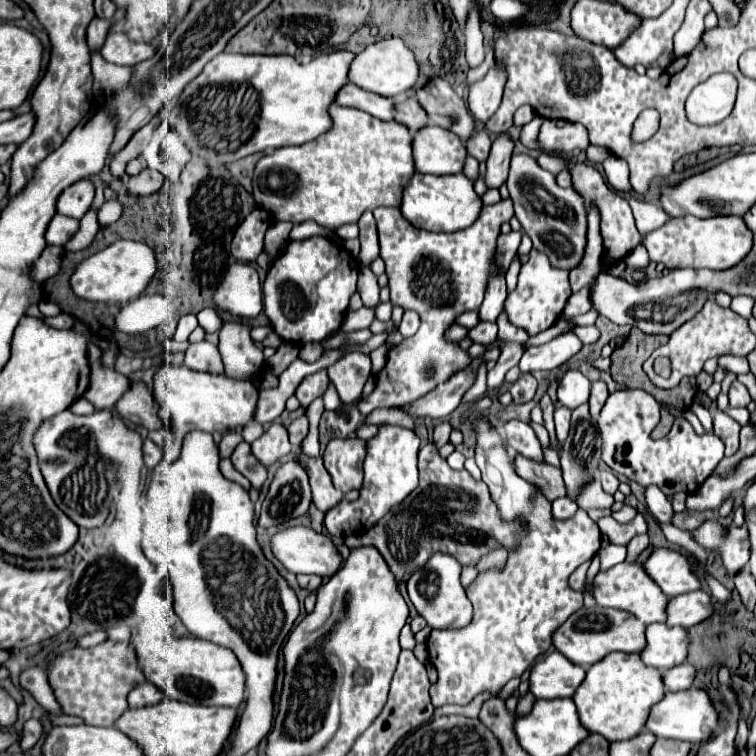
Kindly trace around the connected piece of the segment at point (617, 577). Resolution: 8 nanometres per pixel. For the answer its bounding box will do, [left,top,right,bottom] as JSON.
[585,562,667,624]

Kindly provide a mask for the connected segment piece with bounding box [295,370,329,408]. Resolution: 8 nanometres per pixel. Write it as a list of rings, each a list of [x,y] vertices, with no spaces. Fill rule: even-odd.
[[[321,370],[321,372],[317,372],[317,374],[307,376],[307,378],[299,384],[299,388],[297,388],[295,396],[297,396],[297,400],[301,402],[301,406],[303,406],[303,408],[307,408],[315,398],[319,398],[319,396],[323,396],[323,394],[325,394],[327,386],[329,386],[327,372],[325,372],[325,370]]]

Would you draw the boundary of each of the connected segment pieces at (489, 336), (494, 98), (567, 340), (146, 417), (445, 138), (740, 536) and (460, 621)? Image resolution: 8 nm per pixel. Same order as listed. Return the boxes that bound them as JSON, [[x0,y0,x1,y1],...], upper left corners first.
[[469,322,497,344],[469,64,505,124],[519,332,581,372],[115,380,159,430],[413,124,467,174],[693,520,750,578],[405,552,473,628]]

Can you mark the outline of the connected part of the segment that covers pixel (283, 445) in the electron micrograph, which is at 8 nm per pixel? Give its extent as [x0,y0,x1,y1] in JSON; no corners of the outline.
[253,422,291,466]

